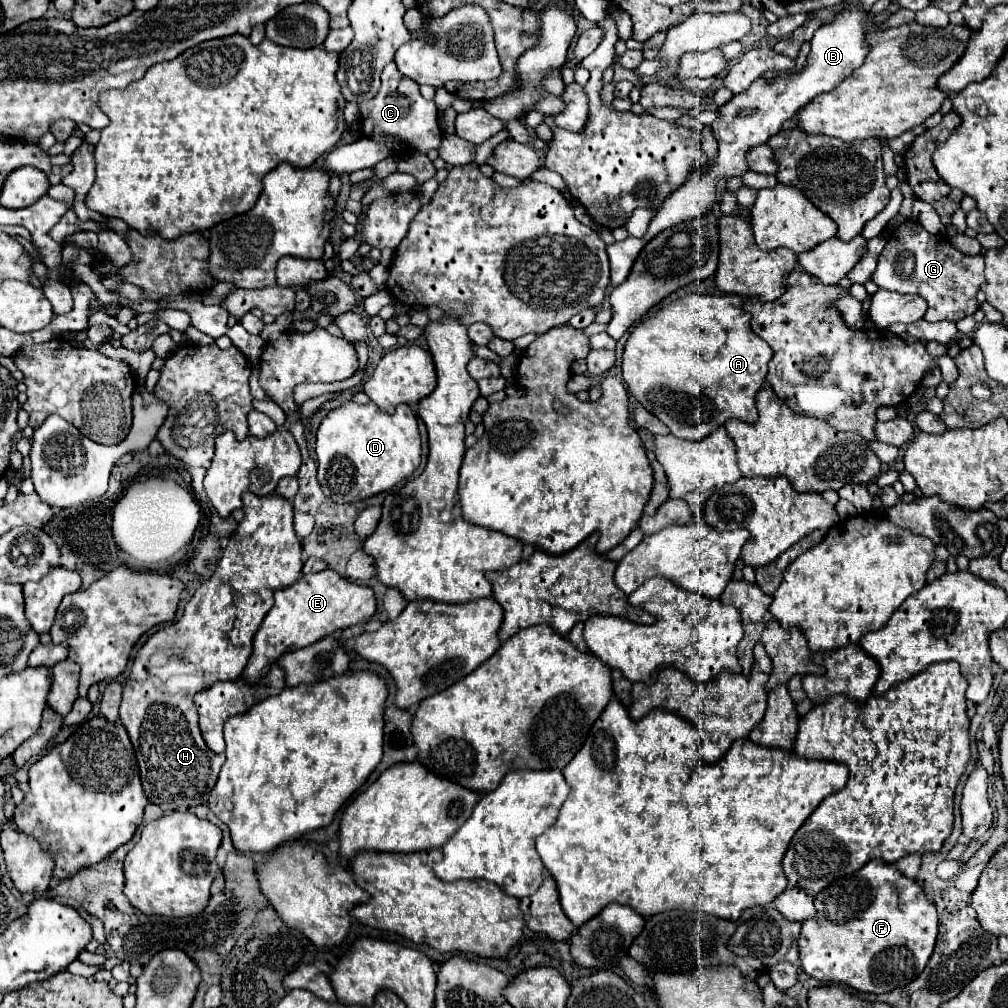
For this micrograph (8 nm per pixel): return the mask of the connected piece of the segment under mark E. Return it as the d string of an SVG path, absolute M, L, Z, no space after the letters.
M322 570L318 574L306 574L288 588L274 592L274 606L264 616L256 636L254 650L242 672L242 678L250 684L260 682L270 666L286 652L314 644L316 640L354 624L362 624L376 612L374 592L366 586L358 586L338 576L334 570Z

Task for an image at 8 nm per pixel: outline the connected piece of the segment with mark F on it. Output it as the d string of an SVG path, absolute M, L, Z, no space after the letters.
M880 860L868 862L856 874L844 876L832 886L824 888L814 898L814 906L818 914L802 922L798 950L802 970L818 982L840 982L860 992L884 994L912 982L932 956L938 934L936 906L924 896L916 880L906 878L894 864Z

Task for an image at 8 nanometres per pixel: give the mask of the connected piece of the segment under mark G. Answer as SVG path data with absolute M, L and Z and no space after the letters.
M906 220L884 246L878 258L878 268L872 274L872 282L884 290L922 296L928 302L928 310L924 314L924 320L928 322L958 322L978 310L976 292L986 282L984 258L982 254L960 254L944 236L940 242L938 236L928 234L916 220Z

